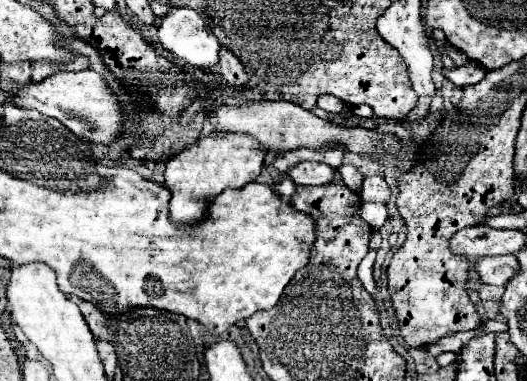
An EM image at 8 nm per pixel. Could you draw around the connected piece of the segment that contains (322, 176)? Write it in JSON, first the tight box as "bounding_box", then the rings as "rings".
{"bounding_box":[287,163,335,185],"rings":[[[299,163],[287,169],[287,177],[295,181],[295,185],[325,185],[333,179],[335,169],[325,163]]]}

